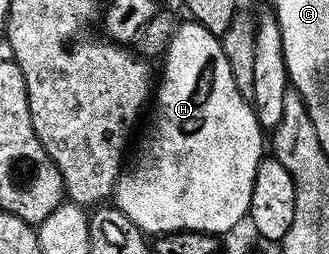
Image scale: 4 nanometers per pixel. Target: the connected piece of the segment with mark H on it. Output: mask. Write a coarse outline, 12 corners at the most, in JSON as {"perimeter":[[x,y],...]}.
{"perimeter":[[180,22],[114,206],[148,236],[248,218],[265,131]]}

